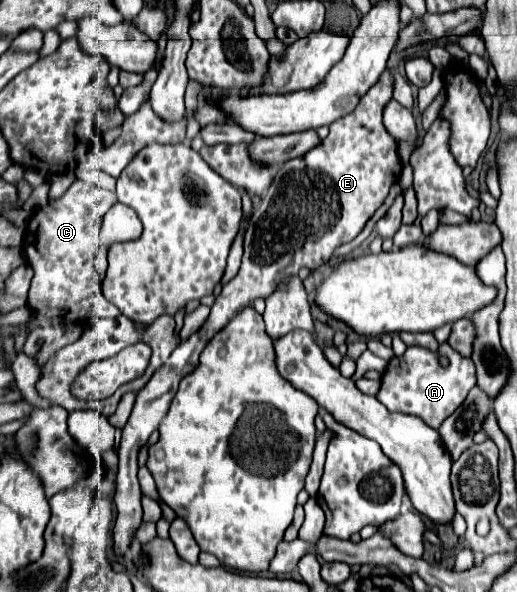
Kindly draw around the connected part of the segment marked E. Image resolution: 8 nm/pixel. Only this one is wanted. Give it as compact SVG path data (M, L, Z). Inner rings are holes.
M386 70L380 80L360 98L358 106L348 116L330 124L328 136L318 146L314 146L314 150L302 156L302 168L308 178L274 178L270 190L262 196L260 208L252 214L252 220L248 224L240 272L232 282L224 284L222 294L216 298L212 312L200 326L200 330L180 342L180 346L164 362L164 366L158 368L158 374L154 374L150 382L138 392L128 424L122 430L122 442L118 450L120 466L114 496L116 522L112 528L112 552L116 558L122 558L128 552L132 536L142 522L142 492L136 478L138 450L158 428L184 374L190 374L198 366L198 358L206 342L218 330L222 330L222 326L226 326L238 310L252 306L256 298L268 298L282 278L298 274L302 266L314 270L328 262L338 246L354 240L358 232L362 232L374 210L388 196L390 186L398 180L402 164L396 154L396 140L382 124L382 110L392 98L392 86L392 74Z

